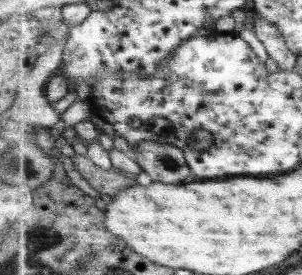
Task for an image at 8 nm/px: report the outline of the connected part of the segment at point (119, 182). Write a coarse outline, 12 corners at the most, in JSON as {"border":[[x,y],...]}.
{"border":[[88,154],[72,160],[82,177],[100,194],[114,197],[138,184],[120,172],[100,169]]}

